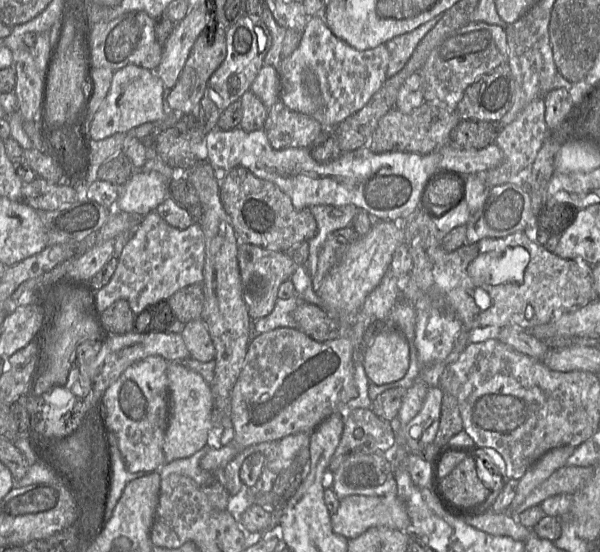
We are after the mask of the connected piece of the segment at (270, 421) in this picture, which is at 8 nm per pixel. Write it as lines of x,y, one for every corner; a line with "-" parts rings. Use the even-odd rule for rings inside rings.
353,319
350,336
340,336
325,343
316,342
295,328
278,328
254,337
248,345
243,367
231,392
231,425
235,437
226,446
209,448
200,461
201,469
214,473
249,446
279,441
298,433
309,434
330,415
345,411
347,403
358,396
353,352
371,324
370,319

